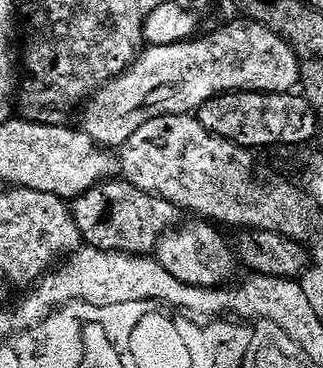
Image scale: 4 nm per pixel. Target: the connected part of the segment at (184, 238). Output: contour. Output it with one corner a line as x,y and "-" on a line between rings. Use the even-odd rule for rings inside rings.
196,221
193,227
183,227
169,230
164,234
154,252
154,259
160,262
161,269
168,274
167,278
177,279
191,287
209,289
220,289
231,284
228,282
231,281
237,264
234,262
234,251
230,243
228,247
227,241
216,232
219,230
207,222

